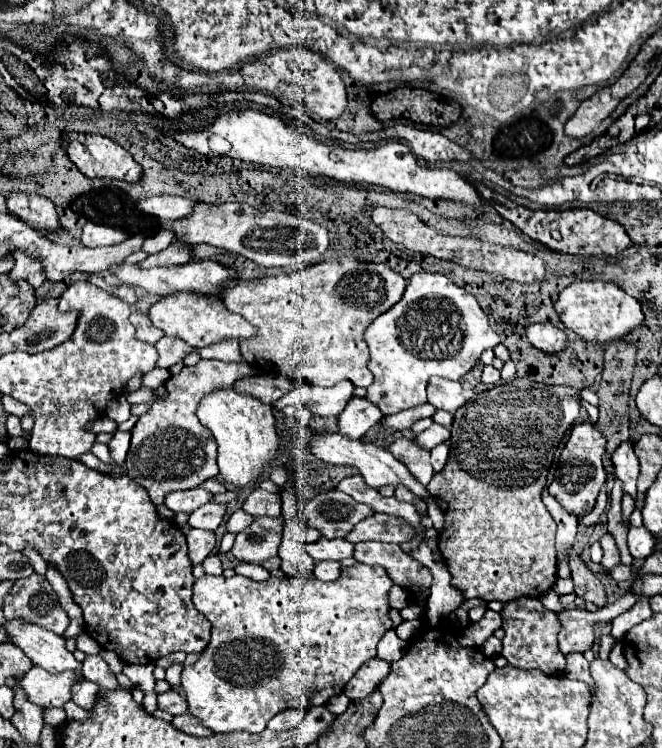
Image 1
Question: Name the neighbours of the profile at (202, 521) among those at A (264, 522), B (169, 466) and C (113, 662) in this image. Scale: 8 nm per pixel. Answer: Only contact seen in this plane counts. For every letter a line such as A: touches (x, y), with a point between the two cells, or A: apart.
A: apart
B: apart
C: apart

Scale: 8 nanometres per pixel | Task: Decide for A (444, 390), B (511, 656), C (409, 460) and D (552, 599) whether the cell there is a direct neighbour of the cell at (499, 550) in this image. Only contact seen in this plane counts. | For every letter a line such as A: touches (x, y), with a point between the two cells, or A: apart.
A: touches (459, 407)
B: touches (521, 597)
C: touches (430, 480)
D: touches (544, 592)

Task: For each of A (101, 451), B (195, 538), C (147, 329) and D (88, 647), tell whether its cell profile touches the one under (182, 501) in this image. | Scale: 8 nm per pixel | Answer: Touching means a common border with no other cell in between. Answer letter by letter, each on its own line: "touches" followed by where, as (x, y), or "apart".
A: apart
B: apart
C: apart
D: apart

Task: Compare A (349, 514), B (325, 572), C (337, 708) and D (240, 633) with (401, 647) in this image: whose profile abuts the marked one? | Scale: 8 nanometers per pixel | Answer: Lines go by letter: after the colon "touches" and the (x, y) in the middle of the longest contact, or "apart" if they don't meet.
A: apart
B: apart
C: apart
D: touches (379, 641)

